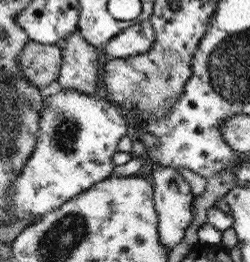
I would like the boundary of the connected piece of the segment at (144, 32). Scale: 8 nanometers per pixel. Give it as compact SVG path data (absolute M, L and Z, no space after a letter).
M148 23L136 24L119 31L103 45L103 52L108 58L130 57L144 53L153 45L154 33Z

